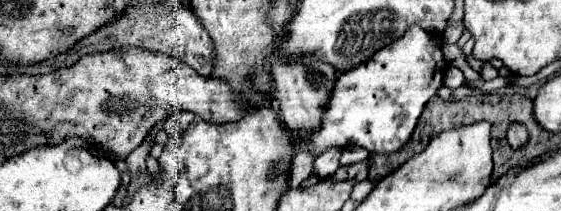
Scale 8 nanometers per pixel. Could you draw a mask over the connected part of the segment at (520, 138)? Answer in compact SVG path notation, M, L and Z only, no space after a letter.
M522 125L510 127L510 131L508 131L508 141L512 143L514 149L522 147L522 143L526 143L526 127L522 127Z

